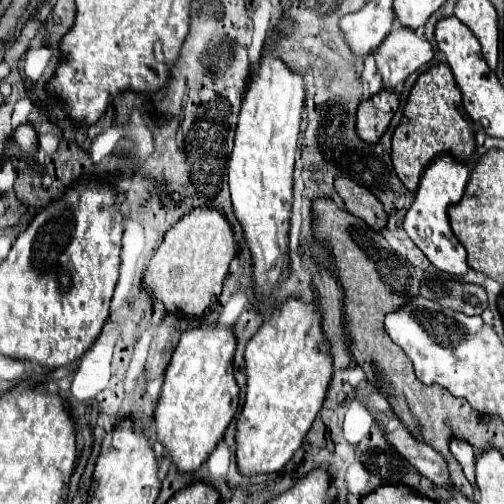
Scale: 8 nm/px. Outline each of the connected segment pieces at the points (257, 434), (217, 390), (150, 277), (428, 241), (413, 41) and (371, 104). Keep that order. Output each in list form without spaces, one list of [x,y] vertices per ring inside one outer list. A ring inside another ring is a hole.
[[[288,300],[272,312],[272,316],[260,326],[246,346],[246,400],[236,422],[236,464],[244,478],[280,472],[302,446],[306,432],[322,408],[326,388],[332,378],[332,358],[320,328],[320,320],[322,316],[314,304]]]
[[[200,324],[198,328],[186,330],[172,354],[172,360],[164,372],[162,392],[154,410],[156,438],[164,446],[166,456],[178,468],[178,472],[196,472],[214,452],[218,442],[224,438],[224,432],[238,408],[238,384],[234,380],[232,358],[234,358],[234,334],[220,326]]]
[[[194,208],[172,226],[158,252],[152,256],[144,272],[144,290],[150,298],[164,304],[166,314],[204,316],[204,312],[216,304],[222,282],[228,276],[230,260],[234,258],[234,236],[232,226],[226,222],[218,208]]]
[[[452,154],[436,156],[420,176],[420,184],[416,188],[414,204],[406,212],[404,230],[412,238],[412,242],[428,256],[428,260],[442,272],[448,274],[464,274],[468,270],[466,250],[454,236],[448,222],[448,206],[458,202],[466,188],[466,176],[470,176],[470,168],[466,162],[456,160]]]
[[[392,26],[388,38],[376,50],[376,72],[382,78],[382,90],[396,90],[422,64],[432,60],[432,46],[420,32]]]
[[[376,94],[358,106],[356,134],[366,144],[378,144],[398,110],[398,94]]]

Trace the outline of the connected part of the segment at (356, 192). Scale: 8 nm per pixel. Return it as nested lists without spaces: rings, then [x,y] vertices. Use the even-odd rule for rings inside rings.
[[[336,176],[334,192],[342,198],[342,202],[350,214],[360,216],[372,228],[380,228],[386,224],[386,212],[382,210],[380,200],[372,192],[368,192],[364,186],[352,182],[346,176]]]

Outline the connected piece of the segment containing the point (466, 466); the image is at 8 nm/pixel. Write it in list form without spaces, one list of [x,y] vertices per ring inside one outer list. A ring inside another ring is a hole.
[[[452,436],[452,438],[450,438],[450,452],[452,452],[452,456],[460,462],[460,466],[462,466],[462,470],[464,470],[466,478],[468,478],[468,480],[472,482],[472,486],[474,486],[474,448],[472,448],[472,444],[466,442],[466,440],[462,440],[462,438]]]

